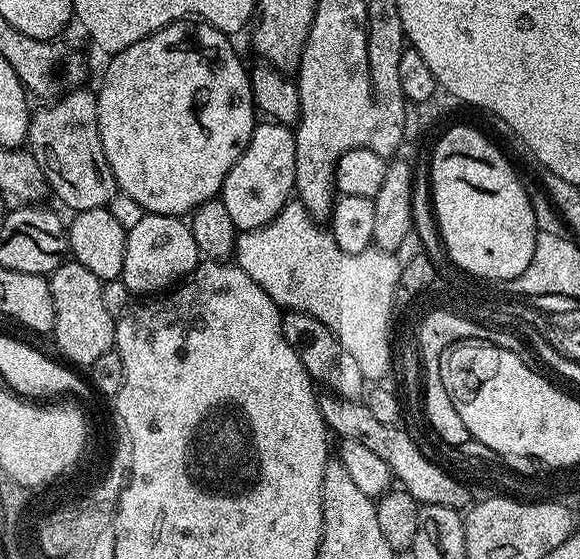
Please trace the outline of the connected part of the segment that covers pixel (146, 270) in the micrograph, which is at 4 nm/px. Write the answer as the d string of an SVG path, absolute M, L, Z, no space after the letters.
M145 213L125 235L123 271L120 280L128 287L130 294L161 295L170 287L184 282L199 264L195 235L191 235L188 220Z

